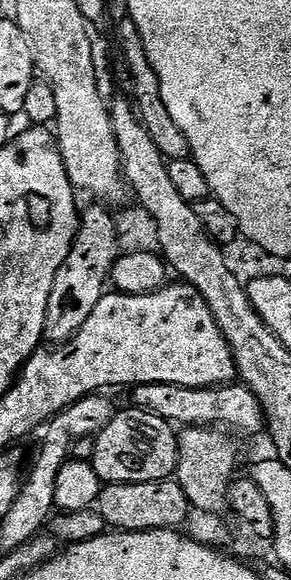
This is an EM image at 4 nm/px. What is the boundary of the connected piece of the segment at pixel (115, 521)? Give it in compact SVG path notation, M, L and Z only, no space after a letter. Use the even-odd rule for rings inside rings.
M175 478L145 483L110 483L101 490L98 510L105 524L117 531L157 531L180 529L190 512L186 493Z

